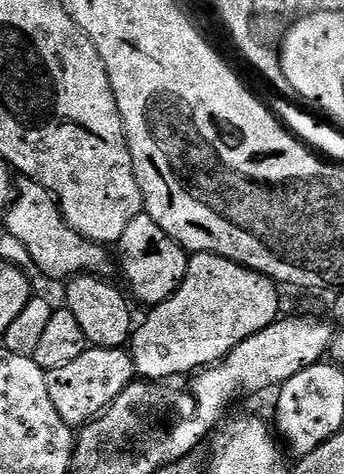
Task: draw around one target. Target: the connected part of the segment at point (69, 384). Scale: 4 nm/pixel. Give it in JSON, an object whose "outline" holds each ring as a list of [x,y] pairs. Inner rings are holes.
{"outline":[[[89,346],[75,362],[47,373],[50,402],[54,402],[54,410],[62,414],[62,422],[69,424],[73,430],[79,430],[107,410],[114,398],[118,398],[122,390],[126,390],[126,386],[136,376],[136,367],[131,351]]]}

